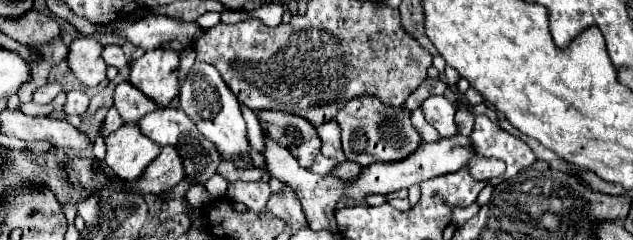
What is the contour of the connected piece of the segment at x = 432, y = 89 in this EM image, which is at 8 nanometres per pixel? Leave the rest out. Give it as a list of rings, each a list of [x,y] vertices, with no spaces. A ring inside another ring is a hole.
[[[428,77],[428,79],[406,99],[404,109],[412,113],[416,107],[420,107],[420,103],[422,103],[426,97],[430,97],[430,95],[444,95],[444,91],[446,91],[446,85],[444,85],[440,79],[430,79],[430,77]]]

